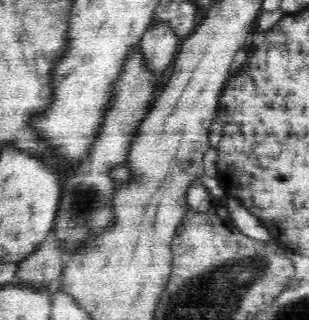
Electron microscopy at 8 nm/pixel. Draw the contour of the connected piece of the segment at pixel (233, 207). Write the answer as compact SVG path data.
M226 196L224 208L228 211L235 227L253 239L266 242L271 239L271 233L263 227L261 220L255 217L237 198Z

